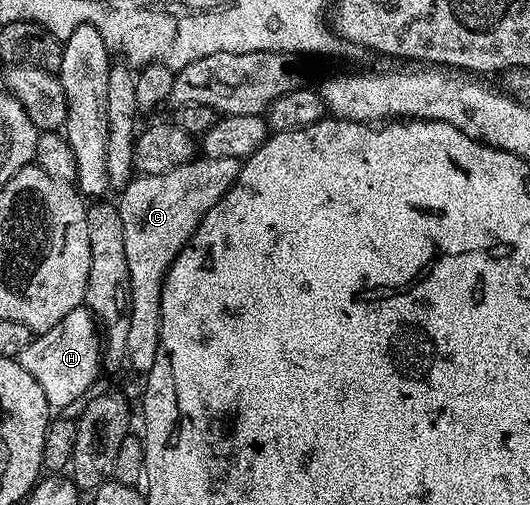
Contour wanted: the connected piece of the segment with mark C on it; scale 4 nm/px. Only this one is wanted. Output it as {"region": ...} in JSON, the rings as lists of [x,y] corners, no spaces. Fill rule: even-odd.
{"region":[[[197,157],[191,163],[170,169],[161,175],[137,174],[131,183],[118,195],[118,206],[122,217],[122,238],[126,245],[126,266],[130,268],[130,289],[132,308],[130,309],[130,333],[126,333],[126,363],[140,373],[154,369],[154,357],[158,357],[160,344],[160,298],[164,288],[164,278],[168,276],[168,266],[192,240],[202,217],[236,184],[241,160],[234,157],[206,159]]]}

